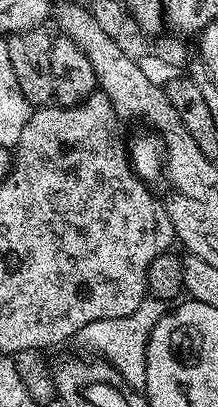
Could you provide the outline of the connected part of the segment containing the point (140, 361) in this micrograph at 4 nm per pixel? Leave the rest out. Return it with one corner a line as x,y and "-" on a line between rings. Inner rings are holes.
146,298
135,310
135,314
127,314
127,318
103,318
99,322
91,322
91,326
83,326
76,334
76,343
90,348
90,353
113,365
113,369
122,376
135,390
144,389
147,382
147,342
151,338
151,330
163,318
167,311
164,300

